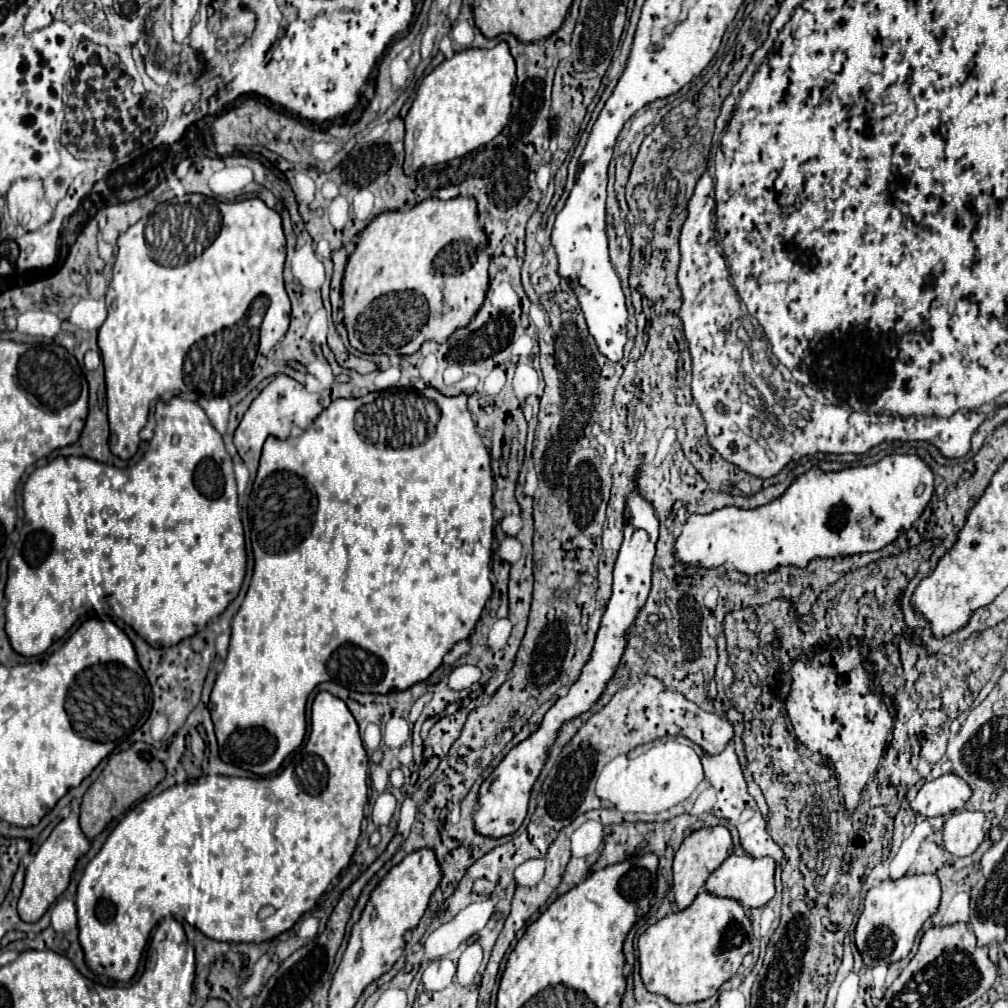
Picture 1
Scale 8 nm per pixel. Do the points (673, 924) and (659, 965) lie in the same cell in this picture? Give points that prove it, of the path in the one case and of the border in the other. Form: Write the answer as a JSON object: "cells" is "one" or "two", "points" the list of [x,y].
{"cells":"one","points":[[658,951]]}

